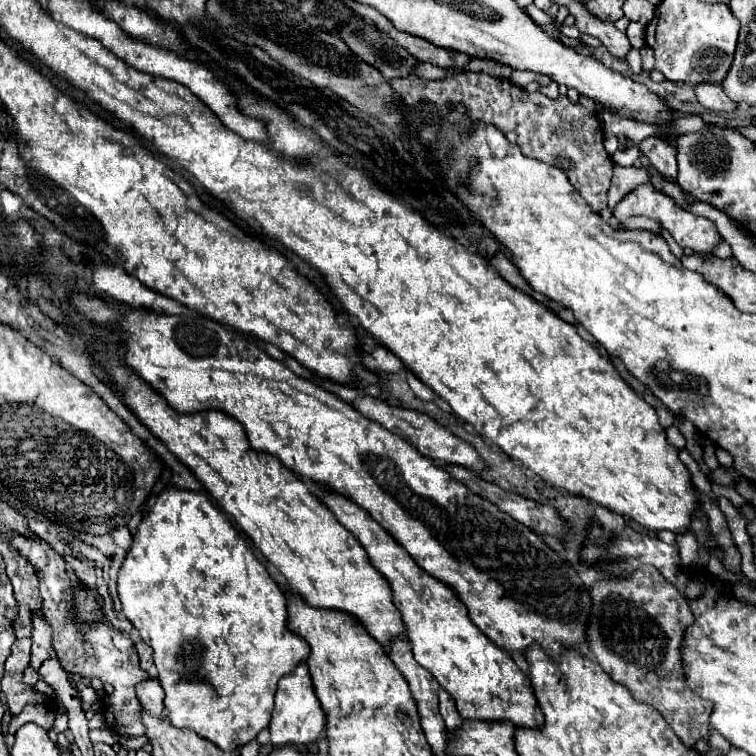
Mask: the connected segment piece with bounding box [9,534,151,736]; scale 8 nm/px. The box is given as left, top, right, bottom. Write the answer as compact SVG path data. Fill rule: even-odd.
M11 534L9 542L13 548L17 548L39 572L39 594L43 600L43 616L49 622L53 630L53 648L59 656L61 666L67 672L93 678L97 676L101 682L111 684L113 692L106 696L103 706L103 716L105 726L119 734L119 736L143 736L145 726L141 722L141 704L135 694L135 686L139 682L145 682L151 678L147 670L139 668L139 656L135 652L135 646L131 638L121 632L111 628L107 622L99 622L95 626L81 626L73 620L73 592L71 592L71 582L75 576L71 570L67 570L65 560L41 538L23 538L19 534Z

